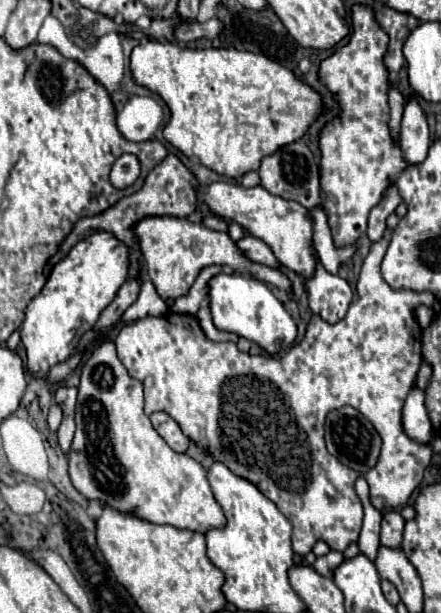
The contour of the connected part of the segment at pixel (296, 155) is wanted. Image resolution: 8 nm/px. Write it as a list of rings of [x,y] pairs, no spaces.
[[[292,141],[280,147],[276,153],[264,157],[260,161],[260,185],[274,195],[280,195],[290,201],[298,201],[304,207],[318,207],[320,205],[320,187],[318,187],[318,163],[312,151],[302,141]]]

